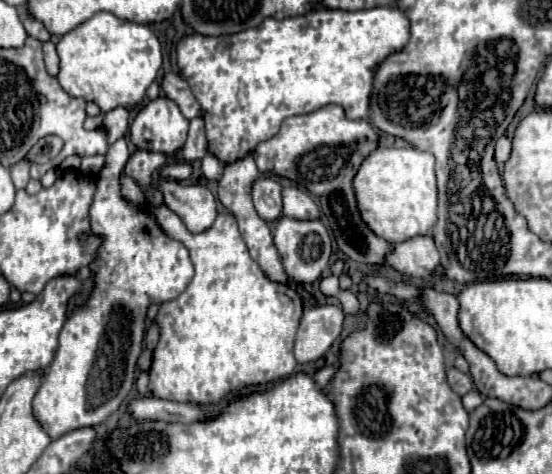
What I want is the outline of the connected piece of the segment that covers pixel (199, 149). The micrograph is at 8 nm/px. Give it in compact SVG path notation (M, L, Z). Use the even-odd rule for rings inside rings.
M200 116L192 118L188 132L190 134L188 134L186 146L176 156L184 158L186 162L194 162L194 160L200 160L208 152L208 140L206 140L206 132L204 132L204 120Z

